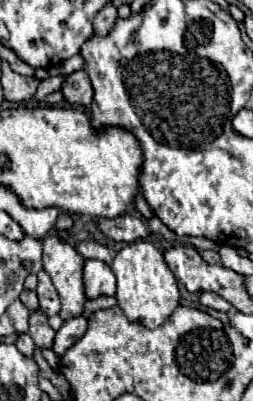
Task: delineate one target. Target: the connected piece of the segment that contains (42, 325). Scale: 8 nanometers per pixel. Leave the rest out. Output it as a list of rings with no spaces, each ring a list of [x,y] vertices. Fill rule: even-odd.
[[[38,308],[30,314],[30,330],[28,334],[32,336],[32,340],[36,342],[38,348],[50,348],[54,342],[54,330],[48,324],[48,318],[44,316],[44,312]]]

